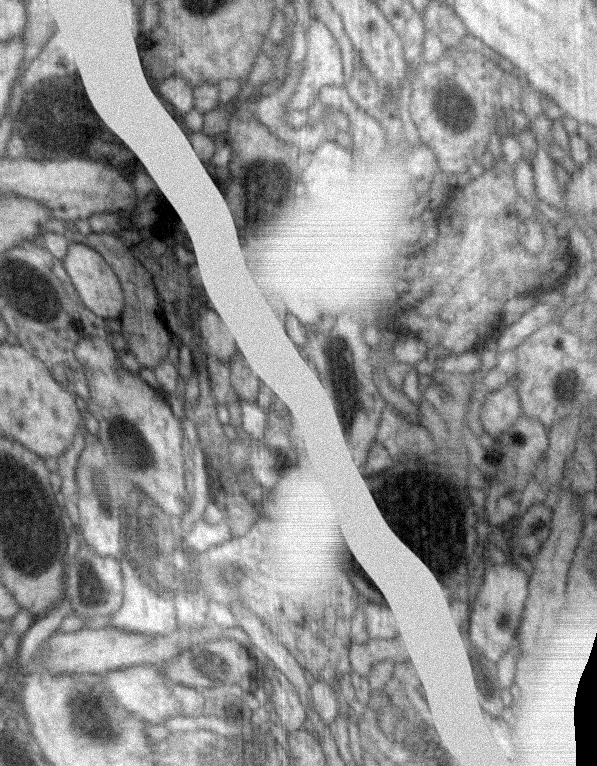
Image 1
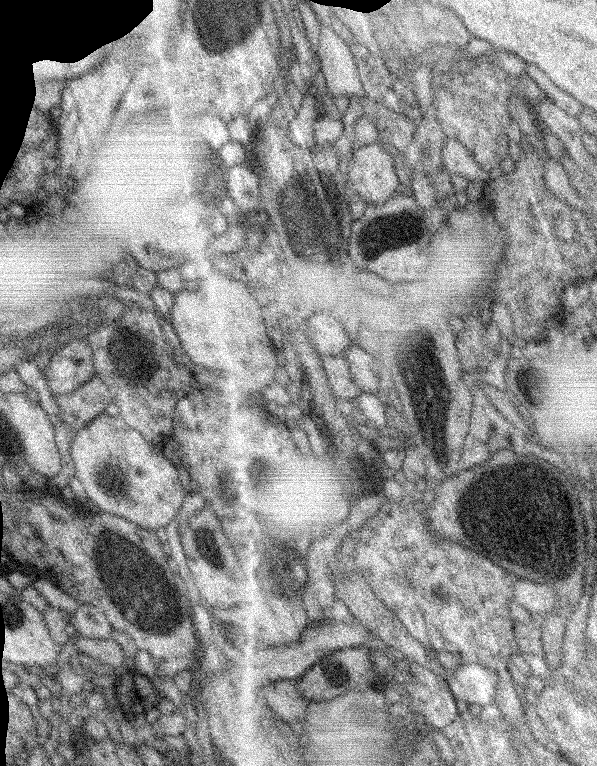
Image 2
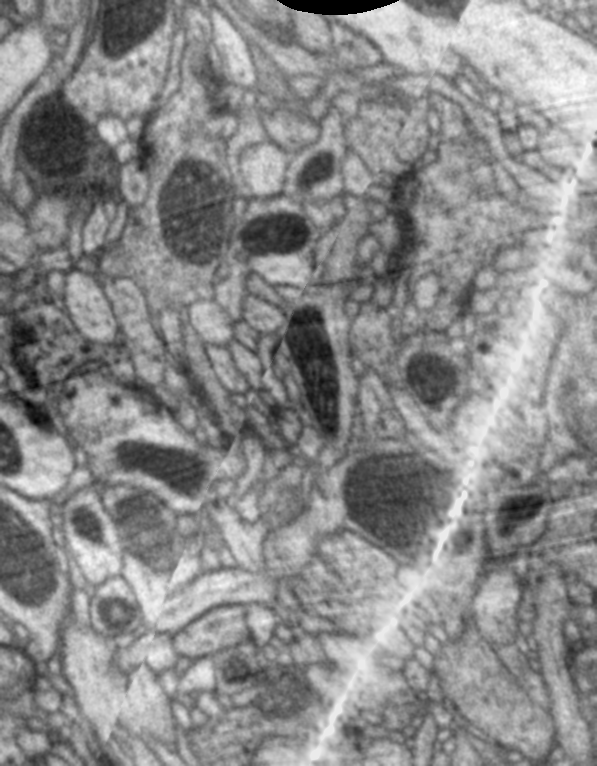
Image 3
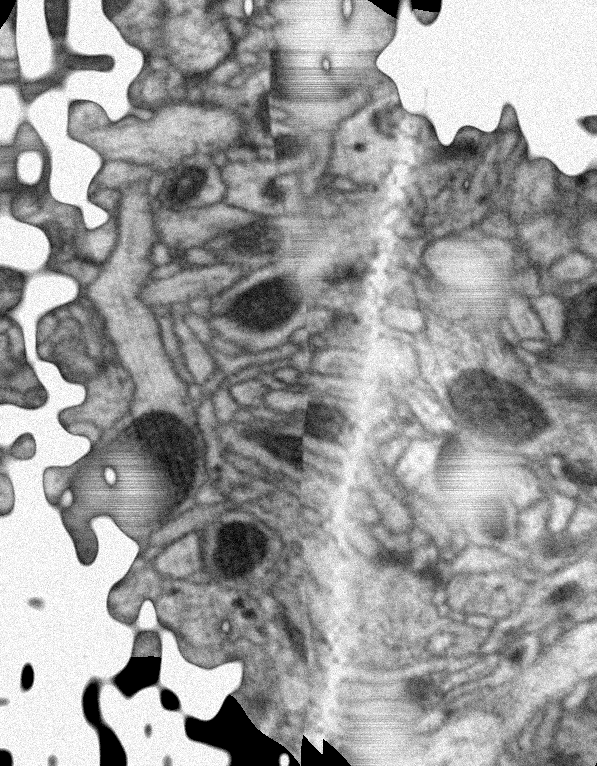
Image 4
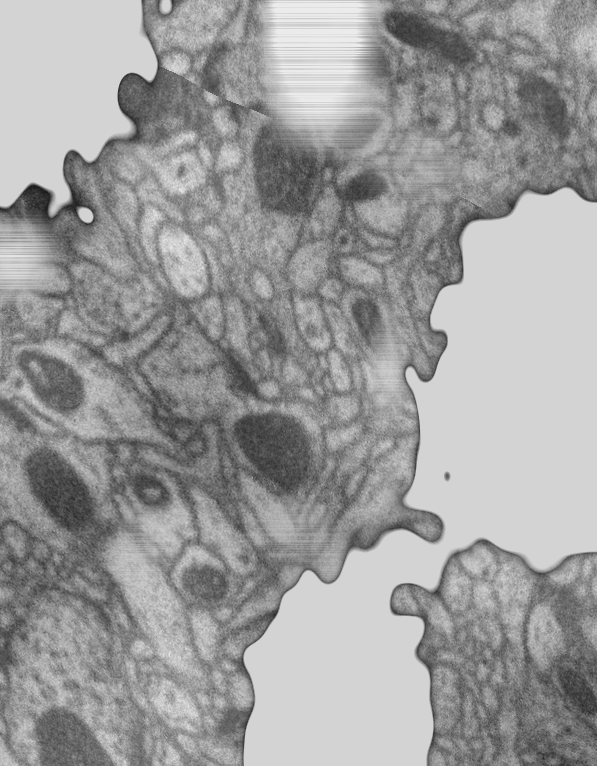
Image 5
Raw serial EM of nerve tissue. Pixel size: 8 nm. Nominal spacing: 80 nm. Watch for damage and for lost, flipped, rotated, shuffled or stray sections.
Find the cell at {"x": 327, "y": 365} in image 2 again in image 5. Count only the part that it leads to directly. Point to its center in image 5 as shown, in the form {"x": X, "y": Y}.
{"x": 308, "y": 318}

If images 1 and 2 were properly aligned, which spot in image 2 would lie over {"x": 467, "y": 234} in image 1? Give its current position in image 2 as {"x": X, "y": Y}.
{"x": 508, "y": 223}

